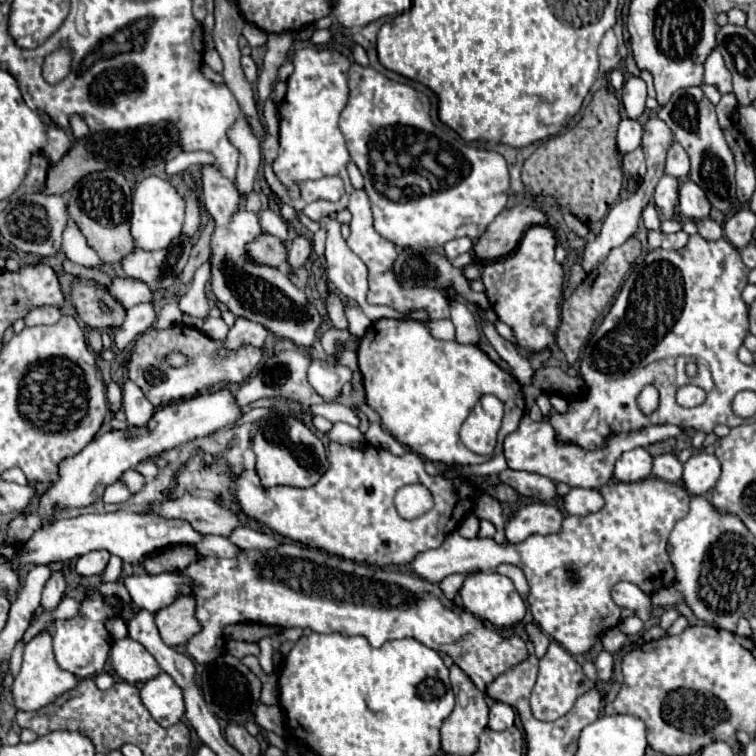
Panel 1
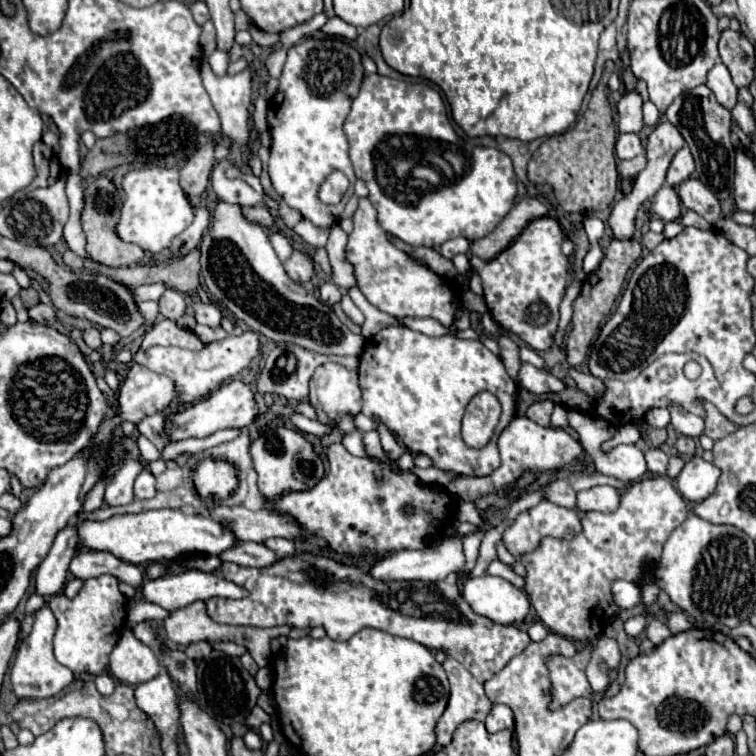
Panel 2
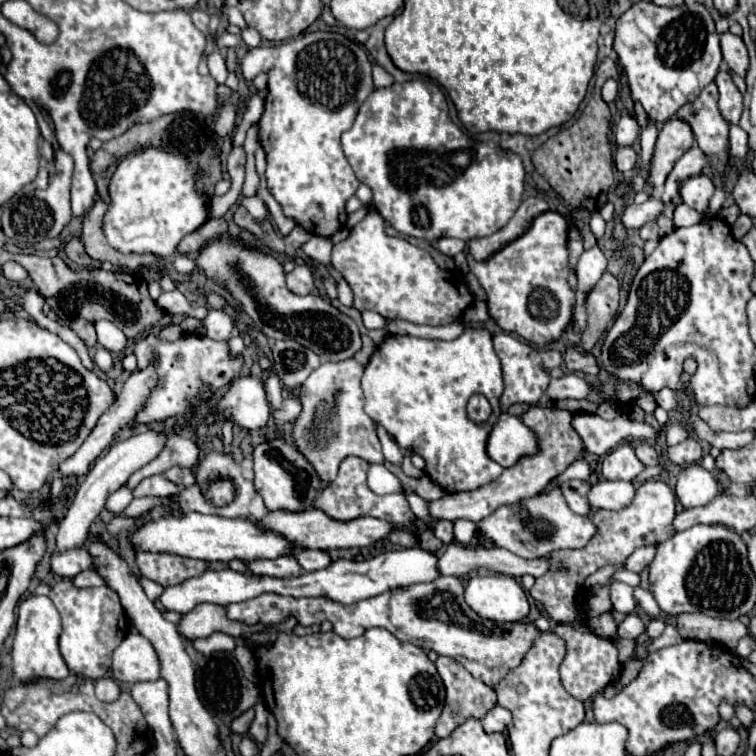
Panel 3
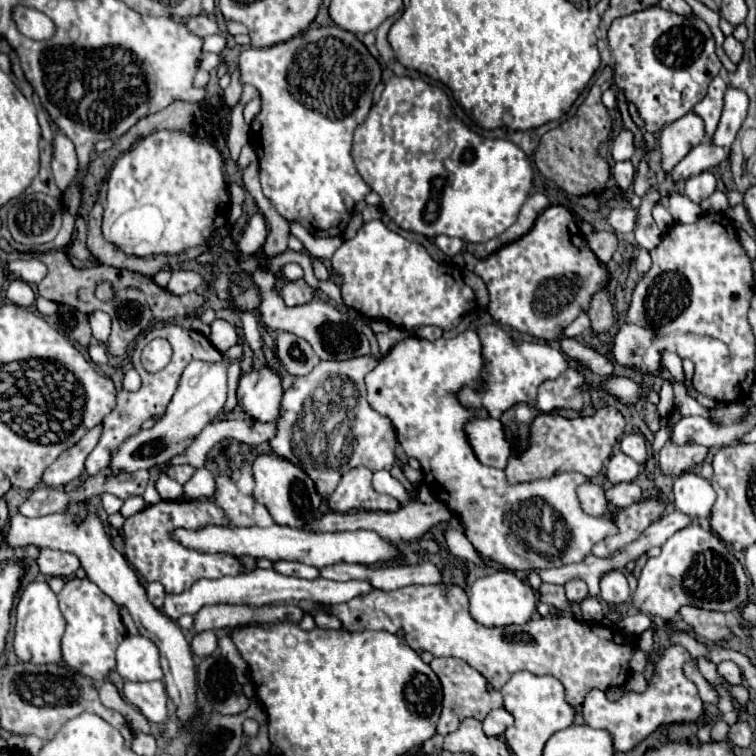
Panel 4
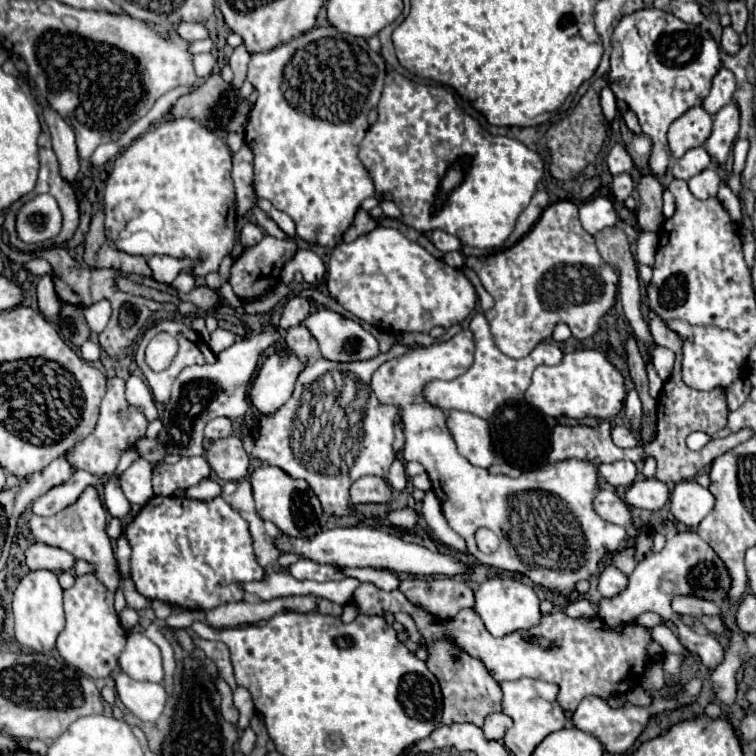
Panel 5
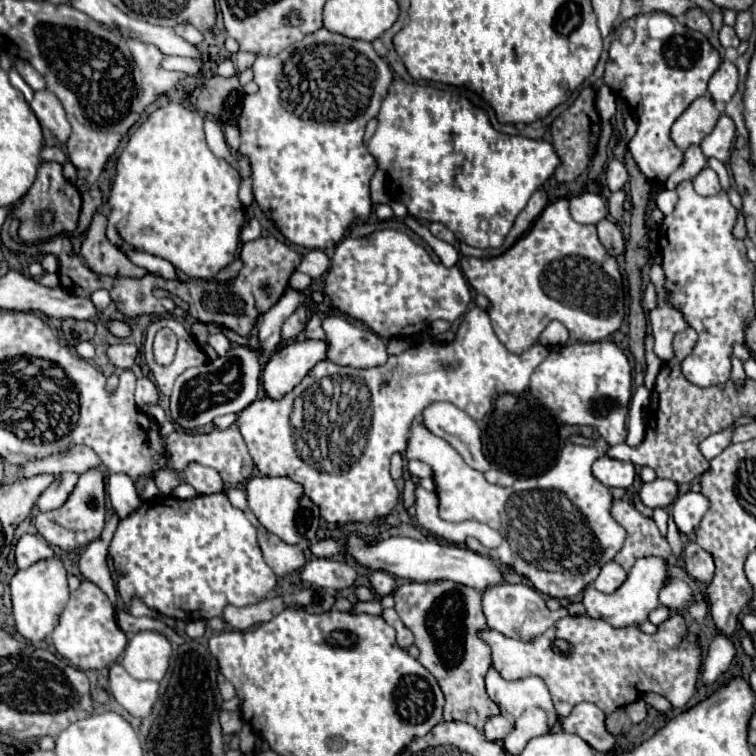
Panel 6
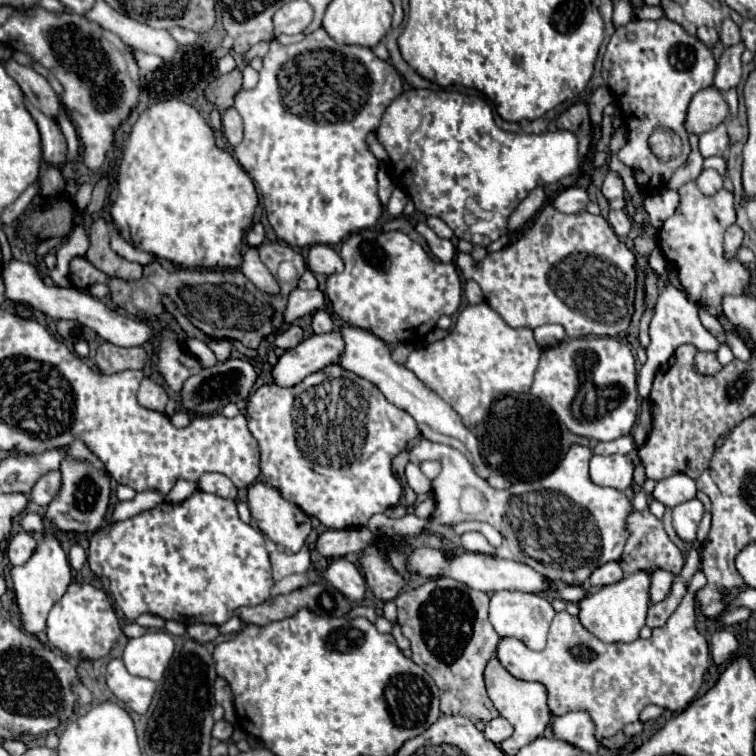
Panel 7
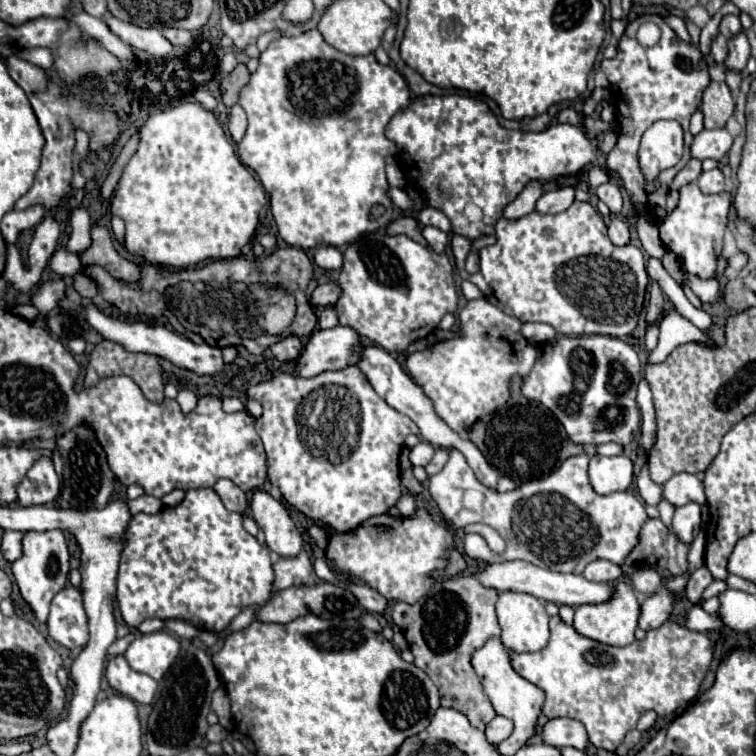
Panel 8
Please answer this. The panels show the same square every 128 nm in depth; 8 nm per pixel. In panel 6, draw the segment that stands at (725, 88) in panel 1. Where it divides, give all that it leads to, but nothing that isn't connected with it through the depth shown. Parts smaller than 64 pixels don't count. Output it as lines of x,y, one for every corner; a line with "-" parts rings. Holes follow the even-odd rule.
722,114
718,124
714,126
714,130
702,140
700,148
706,158
718,158
720,162
728,162
734,136
736,136
734,120
726,114

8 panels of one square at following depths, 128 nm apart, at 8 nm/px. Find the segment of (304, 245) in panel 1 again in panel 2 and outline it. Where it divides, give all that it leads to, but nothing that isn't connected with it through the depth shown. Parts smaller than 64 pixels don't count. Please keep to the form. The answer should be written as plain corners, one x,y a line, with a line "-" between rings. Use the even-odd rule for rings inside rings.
300,250
292,252
292,256
284,262
284,268
286,268
288,276
292,280
300,282
300,284
308,282
312,278
312,274
314,274
314,262
306,254
302,254

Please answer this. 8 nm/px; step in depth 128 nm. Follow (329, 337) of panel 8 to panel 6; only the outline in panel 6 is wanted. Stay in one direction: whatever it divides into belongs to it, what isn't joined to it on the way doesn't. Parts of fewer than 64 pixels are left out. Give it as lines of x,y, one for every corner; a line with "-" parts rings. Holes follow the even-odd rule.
292,340
288,346
278,348
262,372
266,396
272,400
282,400
308,374
308,370
324,358
324,340

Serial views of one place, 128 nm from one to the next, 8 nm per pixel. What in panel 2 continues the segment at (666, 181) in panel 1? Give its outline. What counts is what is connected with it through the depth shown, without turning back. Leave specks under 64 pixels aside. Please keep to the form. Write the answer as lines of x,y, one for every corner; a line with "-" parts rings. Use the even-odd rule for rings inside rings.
664,184
652,198
650,198
650,212
656,214
658,218
662,218
664,222
672,222
680,218
680,198
676,194
676,190
668,184

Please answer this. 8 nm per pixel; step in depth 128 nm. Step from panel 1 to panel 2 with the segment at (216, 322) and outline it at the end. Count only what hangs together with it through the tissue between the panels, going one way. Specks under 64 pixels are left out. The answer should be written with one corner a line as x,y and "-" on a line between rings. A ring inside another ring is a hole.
198,324
198,326
194,328
194,332
196,332
196,336
198,336
204,344
210,344
210,342
214,342
214,340
222,340
222,338
228,336
222,326
202,326
202,324

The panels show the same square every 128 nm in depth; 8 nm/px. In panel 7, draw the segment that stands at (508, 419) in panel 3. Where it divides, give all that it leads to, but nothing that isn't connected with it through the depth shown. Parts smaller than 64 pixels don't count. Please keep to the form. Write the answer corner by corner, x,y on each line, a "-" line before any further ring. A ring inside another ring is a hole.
340,326
338,328
342,338
344,338
344,352
340,356
340,366
344,370
350,370
354,374
358,374
360,378
366,378
370,380
372,384
376,384
382,394
392,402
396,404
398,408
406,410
418,424
418,430
424,438
432,440
432,442
440,442
440,444
448,444
452,446
452,442
458,442
458,448
468,456
468,460
472,462
474,470
482,476
482,478
488,478
488,468
486,464
482,462
480,458
480,450
478,450
478,440
476,436
464,426
462,418
458,416
458,412
448,404
444,402
440,396
436,396
432,390
424,388
422,382
406,368
406,366
400,366
396,362
392,362
390,358
390,348
380,340
376,338
372,332
368,330
362,330
362,328
354,328
354,326

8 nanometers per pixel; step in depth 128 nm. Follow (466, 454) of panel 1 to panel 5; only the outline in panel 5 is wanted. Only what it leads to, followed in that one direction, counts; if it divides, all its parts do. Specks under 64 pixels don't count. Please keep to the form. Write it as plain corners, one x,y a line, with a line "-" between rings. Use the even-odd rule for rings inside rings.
464,328
448,342
436,342
432,346
422,346
422,344
408,346
406,354
384,362
372,374
370,386
382,404
390,404
390,406
398,408
402,428
404,428
404,460
420,462
426,468
430,482
440,484
442,512
444,512
448,524
452,526
452,530
456,530
466,540
468,552
480,564
488,564
498,570
520,572
520,574
528,576
532,582
536,582
548,590
556,588
562,594
570,594
572,586
578,580
590,580
592,576
598,574
600,562
604,560
604,556
608,556
610,552
616,552
628,534
622,526
606,522
594,512
592,498
596,494
598,468
592,466
590,462
572,458
572,460
564,460
558,464
550,464
536,472
524,472
520,478
510,478
506,474
490,474
486,468
472,466
464,456
460,456
460,452
456,450
456,442
446,426
444,410
430,404
424,398
424,390
432,380
458,378
472,366
472,362
474,362
474,336
468,328
-
478,528
488,528
500,538
500,546
494,554
482,554
476,548
474,534

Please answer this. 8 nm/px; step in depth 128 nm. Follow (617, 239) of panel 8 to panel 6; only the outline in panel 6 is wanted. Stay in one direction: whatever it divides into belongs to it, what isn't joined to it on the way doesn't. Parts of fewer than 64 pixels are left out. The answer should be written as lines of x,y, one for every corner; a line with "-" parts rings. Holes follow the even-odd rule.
616,190
616,192
612,192
612,196
610,196
610,200
608,200
610,216
612,216
614,220
618,220
618,222
622,220
622,214
624,214
624,208
622,208
624,200
626,200
626,192
624,192
624,190

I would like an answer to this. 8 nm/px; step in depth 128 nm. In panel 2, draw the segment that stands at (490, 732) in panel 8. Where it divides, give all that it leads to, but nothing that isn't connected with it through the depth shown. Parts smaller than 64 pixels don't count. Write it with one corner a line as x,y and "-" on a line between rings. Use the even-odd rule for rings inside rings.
494,704
488,718
486,718
486,730
488,732
500,732
504,728
514,728
514,714
504,704

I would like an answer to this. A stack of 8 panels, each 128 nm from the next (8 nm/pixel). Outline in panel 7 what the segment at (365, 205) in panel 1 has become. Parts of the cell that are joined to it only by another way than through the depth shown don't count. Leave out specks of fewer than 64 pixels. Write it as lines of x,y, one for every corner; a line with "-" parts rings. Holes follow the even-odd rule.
362,230
348,236
340,246
340,258
344,270
332,274
326,280
326,296
332,302
334,312
350,326
364,328
376,334
386,344
412,342
418,336
426,336
440,316
452,316
462,302
462,282
454,264
442,264
430,260
422,246
414,244
402,232
382,232
382,230

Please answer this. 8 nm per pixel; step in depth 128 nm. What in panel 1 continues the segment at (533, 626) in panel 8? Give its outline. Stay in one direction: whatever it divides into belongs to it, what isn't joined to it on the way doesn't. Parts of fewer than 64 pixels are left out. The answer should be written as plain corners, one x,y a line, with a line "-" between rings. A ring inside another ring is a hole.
476,572
476,574
466,576
466,580
460,588
460,596
462,596
464,608
468,612
472,612
474,616
490,622
496,628
514,626
514,624
522,622
522,618
526,614
526,604
520,598
520,594
516,592
512,580
508,576
498,574
498,572

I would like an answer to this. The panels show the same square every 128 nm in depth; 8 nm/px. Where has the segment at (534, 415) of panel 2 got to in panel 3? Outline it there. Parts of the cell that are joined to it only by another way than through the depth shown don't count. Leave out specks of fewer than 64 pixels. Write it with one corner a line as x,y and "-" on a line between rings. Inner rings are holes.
530,406
530,410
520,416
520,420
536,432
538,442
540,442
538,454
522,458
518,464
514,464
512,468
506,468
494,482
490,482
486,486
480,486
480,488
468,490
468,492
454,492
454,494
448,494
440,500
430,502
432,516
436,520
466,518
466,520
472,520
472,522
480,522
482,518
490,516
500,506
518,504
526,498
540,494
542,488
548,484
548,480
552,480
560,472
564,472
566,466
570,462
574,462
580,456
580,452
584,450
580,436
570,426
570,418
572,418
572,414
568,410
550,408
550,406

